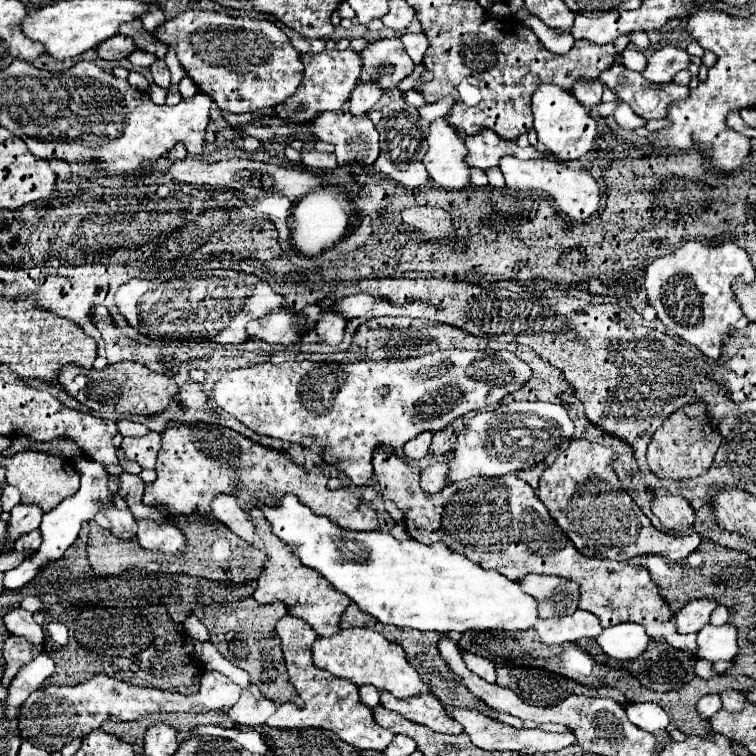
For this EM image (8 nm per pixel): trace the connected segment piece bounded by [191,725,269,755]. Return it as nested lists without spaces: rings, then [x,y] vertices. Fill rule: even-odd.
[[[201,725],[201,727],[195,727],[191,731],[191,735],[203,735],[203,733],[215,733],[217,737],[225,737],[225,739],[233,739],[237,741],[241,747],[249,749],[251,753],[259,753],[259,755],[267,755],[269,747],[263,739],[261,733],[257,731],[237,731],[237,729],[223,729],[223,727],[215,727],[215,725]]]

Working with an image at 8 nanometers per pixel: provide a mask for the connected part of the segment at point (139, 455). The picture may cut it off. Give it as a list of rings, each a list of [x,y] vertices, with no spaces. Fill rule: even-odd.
[[[149,431],[145,437],[123,437],[123,451],[129,461],[137,461],[143,469],[155,469],[155,459],[161,449],[161,435]]]

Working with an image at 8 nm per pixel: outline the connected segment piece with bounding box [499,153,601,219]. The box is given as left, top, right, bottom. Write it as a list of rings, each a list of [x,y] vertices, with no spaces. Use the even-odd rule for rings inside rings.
[[[543,153],[541,159],[527,159],[519,161],[515,157],[501,157],[499,169],[507,181],[507,187],[515,191],[533,191],[543,197],[549,197],[557,203],[557,209],[573,219],[587,219],[599,209],[601,199],[601,187],[599,183],[585,171],[571,169],[565,161],[559,161],[551,153]]]

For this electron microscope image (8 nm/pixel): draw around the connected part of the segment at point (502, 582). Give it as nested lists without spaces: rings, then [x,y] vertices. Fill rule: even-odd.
[[[285,495],[279,509],[257,505],[263,507],[273,533],[293,549],[301,563],[317,569],[337,591],[349,595],[361,611],[385,625],[439,633],[535,629],[543,643],[567,643],[601,633],[599,619],[583,609],[569,617],[541,619],[539,601],[527,595],[519,581],[483,569],[467,555],[451,551],[445,543],[425,545],[411,537],[397,541],[385,531],[341,531],[341,527],[315,515],[293,495]]]

